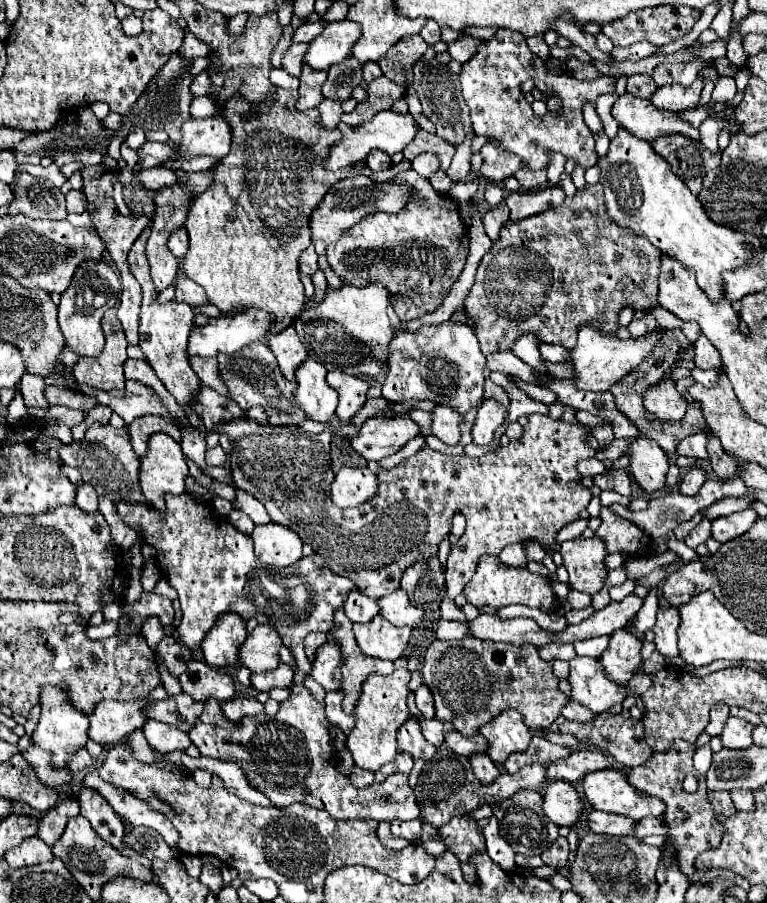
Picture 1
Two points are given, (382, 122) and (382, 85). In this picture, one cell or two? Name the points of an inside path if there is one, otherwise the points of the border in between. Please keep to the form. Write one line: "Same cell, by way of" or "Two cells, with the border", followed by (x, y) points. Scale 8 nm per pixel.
Two cells, with the border (340, 122), (350, 126), (362, 125), (365, 121), (372, 119), (379, 111), (393, 108)

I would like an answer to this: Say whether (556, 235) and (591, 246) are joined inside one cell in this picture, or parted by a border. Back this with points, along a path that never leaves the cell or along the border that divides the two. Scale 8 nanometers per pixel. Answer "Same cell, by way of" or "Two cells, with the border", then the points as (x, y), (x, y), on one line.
Same cell, by way of (574, 240)

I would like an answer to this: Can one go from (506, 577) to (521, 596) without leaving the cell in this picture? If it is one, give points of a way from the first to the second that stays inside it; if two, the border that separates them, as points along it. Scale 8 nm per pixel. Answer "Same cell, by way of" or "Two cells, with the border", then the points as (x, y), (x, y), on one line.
Same cell, by way of (511, 587)

